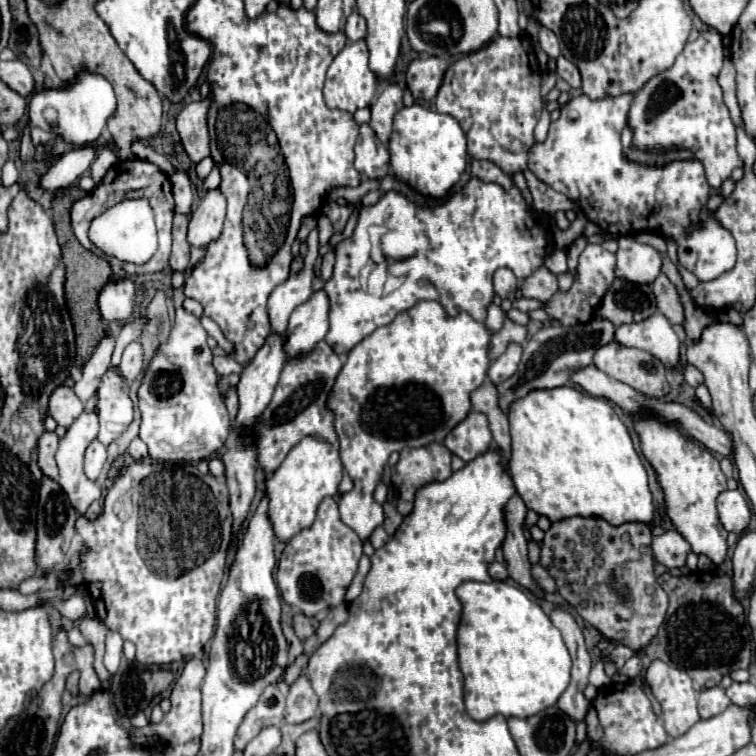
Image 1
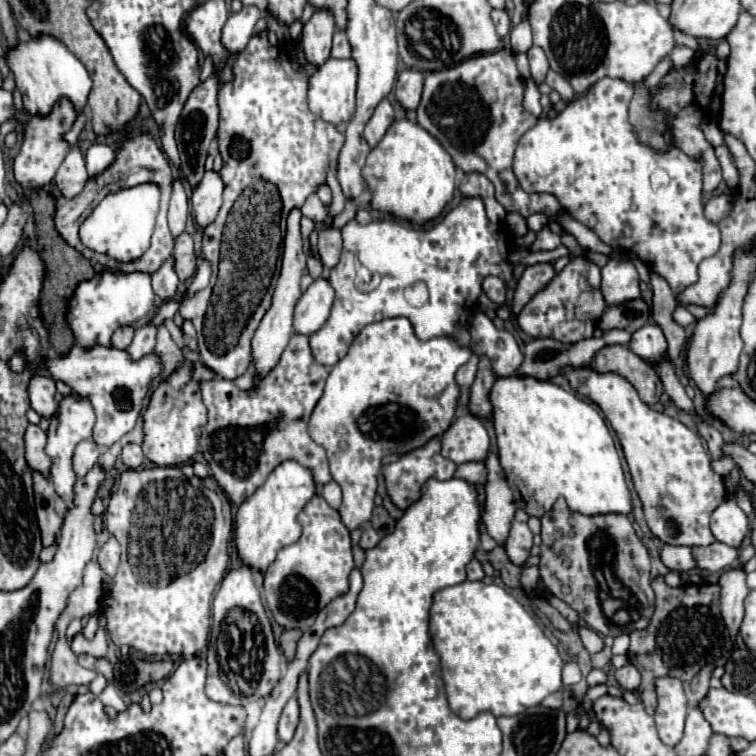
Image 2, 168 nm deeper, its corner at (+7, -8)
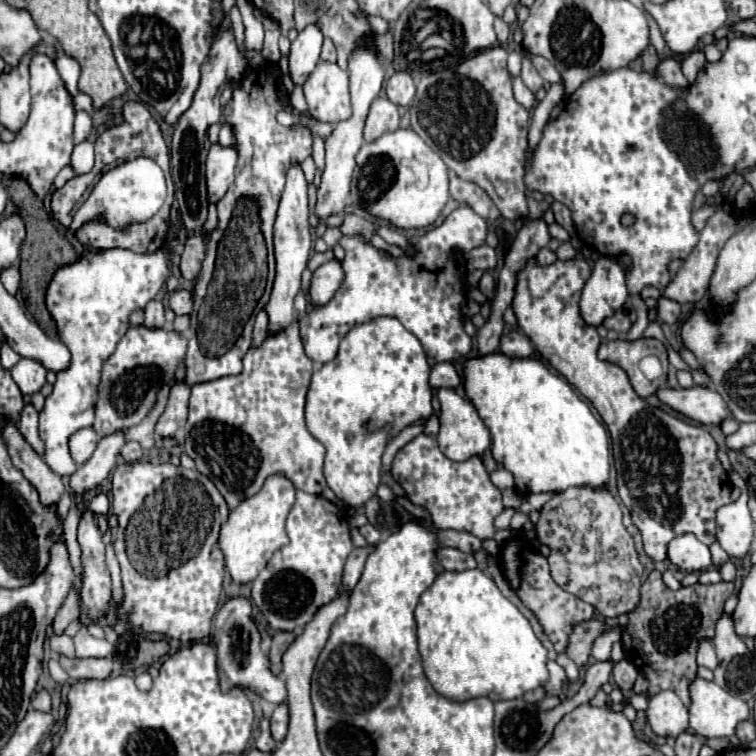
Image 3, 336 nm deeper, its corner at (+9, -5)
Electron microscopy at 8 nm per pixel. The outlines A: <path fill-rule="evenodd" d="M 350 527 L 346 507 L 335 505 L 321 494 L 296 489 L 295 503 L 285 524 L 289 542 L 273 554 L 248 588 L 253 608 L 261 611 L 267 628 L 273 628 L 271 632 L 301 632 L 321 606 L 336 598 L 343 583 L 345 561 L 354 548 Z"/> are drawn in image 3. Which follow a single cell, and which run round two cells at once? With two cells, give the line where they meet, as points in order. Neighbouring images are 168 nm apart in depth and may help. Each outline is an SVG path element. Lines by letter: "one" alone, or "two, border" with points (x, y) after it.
A: one

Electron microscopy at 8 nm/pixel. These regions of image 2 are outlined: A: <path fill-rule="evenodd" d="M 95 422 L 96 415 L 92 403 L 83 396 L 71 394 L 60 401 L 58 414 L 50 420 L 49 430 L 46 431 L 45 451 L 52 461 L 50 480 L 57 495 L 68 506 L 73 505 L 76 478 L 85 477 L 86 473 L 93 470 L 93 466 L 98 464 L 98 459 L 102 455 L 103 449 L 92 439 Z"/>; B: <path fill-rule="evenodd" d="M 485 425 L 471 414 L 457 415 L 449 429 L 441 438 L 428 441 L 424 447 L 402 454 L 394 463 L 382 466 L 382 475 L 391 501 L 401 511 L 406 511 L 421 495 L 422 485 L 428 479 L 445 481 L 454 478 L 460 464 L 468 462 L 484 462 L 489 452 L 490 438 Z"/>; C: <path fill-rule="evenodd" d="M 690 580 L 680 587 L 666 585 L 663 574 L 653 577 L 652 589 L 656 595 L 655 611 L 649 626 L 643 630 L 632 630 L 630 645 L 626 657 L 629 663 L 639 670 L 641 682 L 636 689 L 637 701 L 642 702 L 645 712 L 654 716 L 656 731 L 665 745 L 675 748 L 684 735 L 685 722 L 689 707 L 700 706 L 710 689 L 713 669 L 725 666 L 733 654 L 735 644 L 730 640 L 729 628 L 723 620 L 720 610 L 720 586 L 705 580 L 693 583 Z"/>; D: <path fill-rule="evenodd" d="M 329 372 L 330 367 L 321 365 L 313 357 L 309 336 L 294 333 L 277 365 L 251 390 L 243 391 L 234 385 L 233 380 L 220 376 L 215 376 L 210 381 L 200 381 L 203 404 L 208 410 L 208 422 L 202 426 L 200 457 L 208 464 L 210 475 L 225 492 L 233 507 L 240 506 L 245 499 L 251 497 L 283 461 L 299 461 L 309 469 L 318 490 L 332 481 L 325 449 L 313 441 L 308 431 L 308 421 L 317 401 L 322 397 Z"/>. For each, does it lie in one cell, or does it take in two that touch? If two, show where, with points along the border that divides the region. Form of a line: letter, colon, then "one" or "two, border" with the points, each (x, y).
A: two, border (91, 438), (83, 439), (73, 451), (71, 463), (76, 477)
B: two, border (440, 438), (440, 453), (458, 465)
C: two, border (689, 706), (682, 683), (675, 676), (662, 675), (653, 680), (655, 694), (654, 715)
D: one

